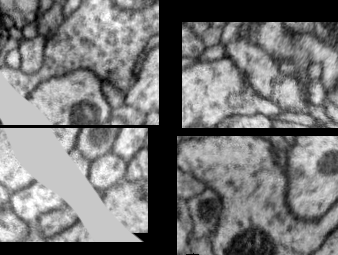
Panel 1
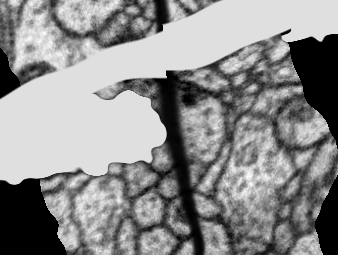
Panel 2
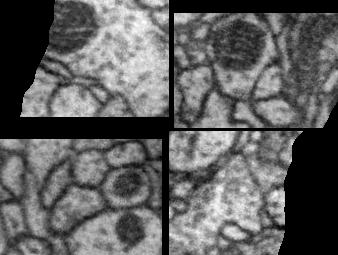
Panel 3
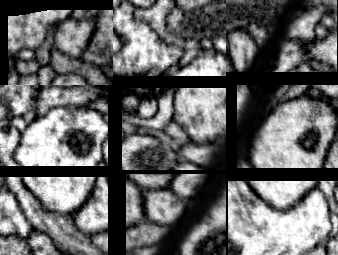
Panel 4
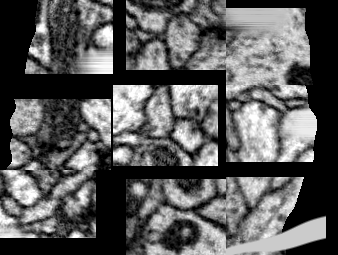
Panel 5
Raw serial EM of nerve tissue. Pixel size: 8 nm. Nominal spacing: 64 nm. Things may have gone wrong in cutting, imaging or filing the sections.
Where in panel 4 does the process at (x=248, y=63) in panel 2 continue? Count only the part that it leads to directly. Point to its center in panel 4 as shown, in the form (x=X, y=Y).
(x=241, y=45)

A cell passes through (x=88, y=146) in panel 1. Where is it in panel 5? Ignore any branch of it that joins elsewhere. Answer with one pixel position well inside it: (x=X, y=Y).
(x=189, y=183)

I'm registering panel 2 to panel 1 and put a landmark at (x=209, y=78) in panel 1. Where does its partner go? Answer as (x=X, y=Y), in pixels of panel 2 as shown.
(x=205, y=122)

